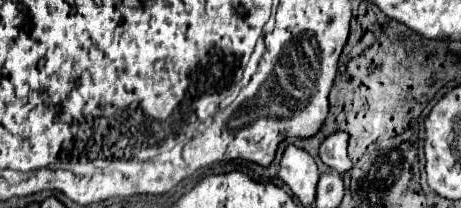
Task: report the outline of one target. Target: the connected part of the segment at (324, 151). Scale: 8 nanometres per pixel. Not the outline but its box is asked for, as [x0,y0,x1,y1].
[319,132,353,174]

